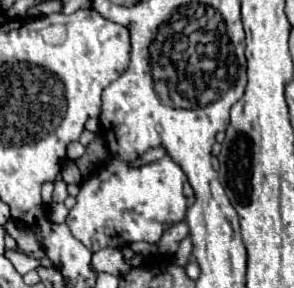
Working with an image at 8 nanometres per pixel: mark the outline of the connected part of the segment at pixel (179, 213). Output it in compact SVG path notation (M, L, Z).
M169 156L141 168L131 168L127 162L115 158L81 184L77 204L69 210L67 226L91 252L107 246L125 248L125 244L137 240L157 244L163 228L185 218L187 200L183 196L183 184L185 174Z

